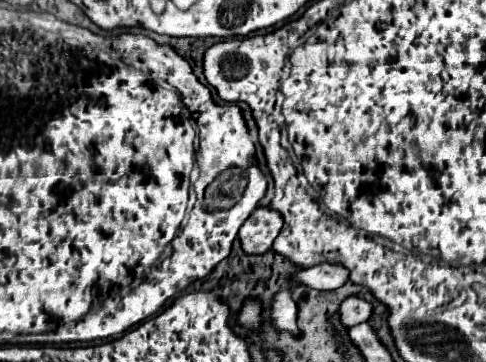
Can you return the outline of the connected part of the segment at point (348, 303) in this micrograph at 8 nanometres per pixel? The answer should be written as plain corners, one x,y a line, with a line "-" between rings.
348,297
342,301
340,305
340,315
342,315
342,323
346,327
354,327
362,321
368,321
372,315
372,303
360,299
360,297

